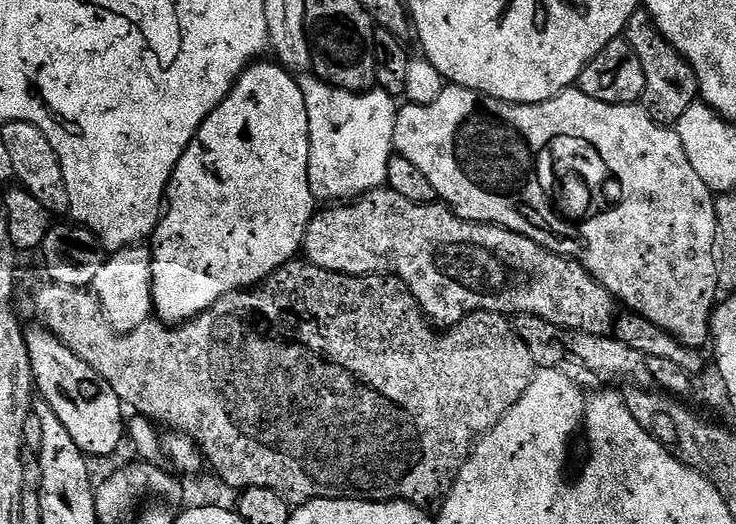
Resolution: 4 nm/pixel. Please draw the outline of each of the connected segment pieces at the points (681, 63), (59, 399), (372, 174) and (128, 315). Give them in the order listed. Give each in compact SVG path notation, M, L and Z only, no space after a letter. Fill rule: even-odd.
M646 10L635 12L630 22L624 27L623 39L634 46L634 54L638 54L638 62L642 62L642 70L646 74L646 90L642 106L650 114L655 124L661 126L674 126L690 110L692 104L697 103L700 95L700 83L694 70L666 42L666 38L658 30L658 26L650 18Z
M43 326L29 327L28 353L32 367L32 379L39 395L58 414L58 422L70 430L70 438L78 442L85 456L112 456L126 440L125 405L121 404L118 394L82 358L78 358L58 337Z
M314 74L299 77L300 89L306 98L306 114L310 118L310 190L320 202L351 202L358 196L365 196L375 188L388 183L386 170L394 154L394 122L398 111L397 97L375 87L370 92L347 92L334 88Z
M147 243L132 244L129 248L111 253L105 259L102 270L98 270L90 291L99 302L104 319L115 332L123 334L138 330L138 326L146 323L154 312L151 247Z

